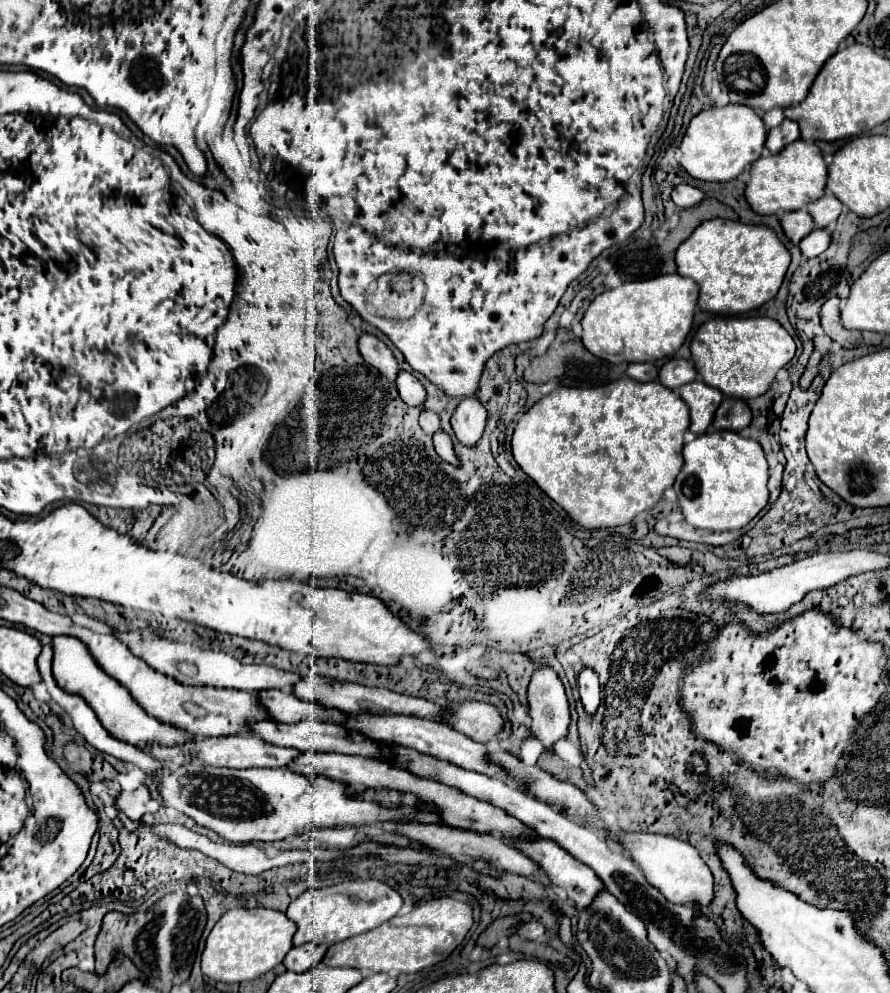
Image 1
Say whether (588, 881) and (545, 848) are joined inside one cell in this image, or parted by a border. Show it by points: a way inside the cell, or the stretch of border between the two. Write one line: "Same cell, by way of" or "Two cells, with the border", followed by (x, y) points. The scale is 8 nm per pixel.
Same cell, by way of (565, 865)

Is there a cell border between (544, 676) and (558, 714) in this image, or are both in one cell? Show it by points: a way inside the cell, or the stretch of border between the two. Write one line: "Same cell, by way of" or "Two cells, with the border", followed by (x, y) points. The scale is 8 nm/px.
Same cell, by way of (554, 694)

